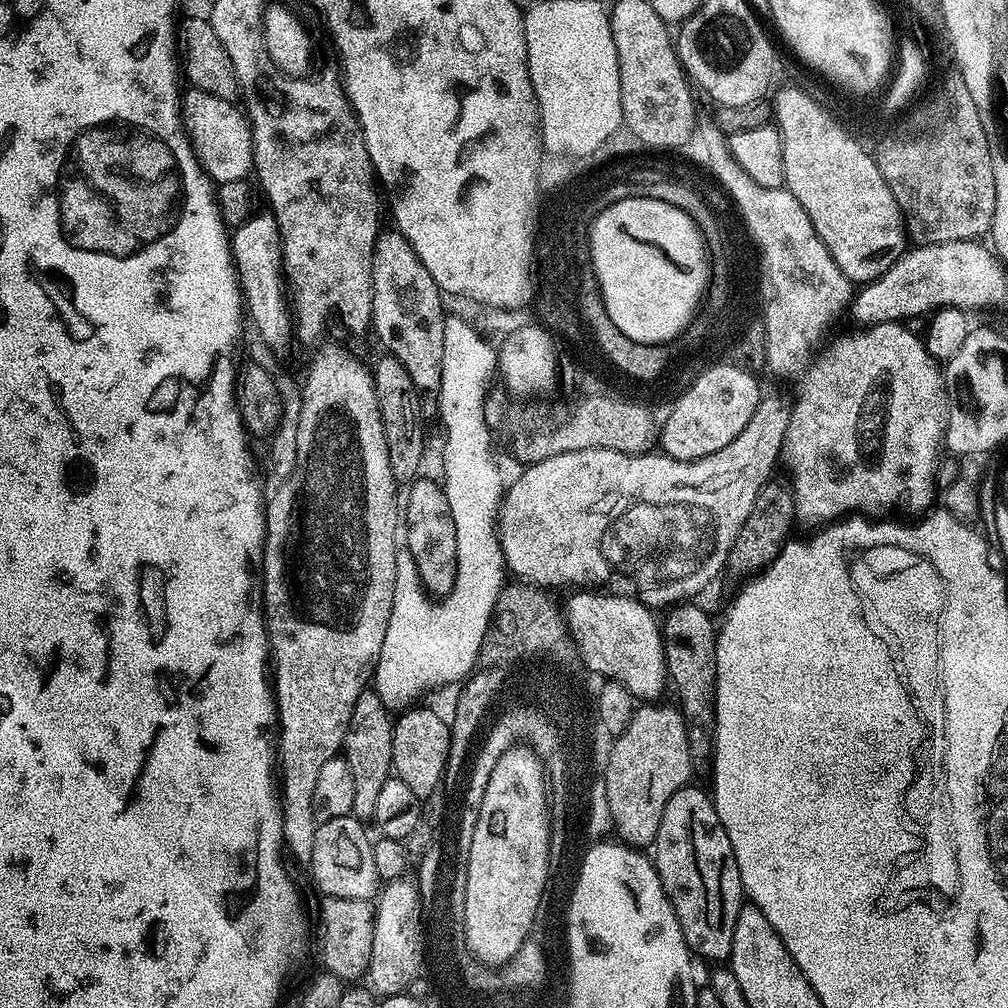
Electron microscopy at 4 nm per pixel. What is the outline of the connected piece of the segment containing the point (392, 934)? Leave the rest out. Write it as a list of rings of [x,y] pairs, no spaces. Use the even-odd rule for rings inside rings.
[[[408,878],[389,880],[379,889],[375,901],[374,940],[370,946],[370,966],[367,983],[377,997],[396,996],[421,973],[417,969],[418,941],[416,917],[421,914],[420,894],[417,885]],[[380,898],[380,901],[378,900]]]

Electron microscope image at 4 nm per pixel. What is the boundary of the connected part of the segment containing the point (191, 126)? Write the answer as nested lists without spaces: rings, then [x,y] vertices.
[[[189,87],[182,96],[182,123],[188,141],[196,155],[200,167],[216,184],[244,180],[253,171],[252,167],[252,128],[248,125],[247,115],[233,101],[223,100],[214,94],[206,94],[202,90]]]

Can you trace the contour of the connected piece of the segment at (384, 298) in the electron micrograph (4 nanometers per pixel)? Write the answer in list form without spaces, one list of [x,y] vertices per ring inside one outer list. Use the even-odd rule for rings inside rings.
[[[395,230],[381,231],[376,239],[372,271],[374,302],[371,331],[376,331],[383,351],[398,358],[410,374],[416,388],[442,386],[442,354],[444,353],[444,300],[440,287],[430,278],[430,270],[422,266],[412,243]]]

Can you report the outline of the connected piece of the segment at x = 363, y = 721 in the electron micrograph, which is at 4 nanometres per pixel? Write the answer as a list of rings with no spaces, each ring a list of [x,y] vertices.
[[[366,690],[362,694],[358,694],[358,702],[354,702],[354,714],[350,714],[350,726],[346,730],[346,738],[342,749],[342,757],[349,763],[350,771],[354,776],[352,812],[357,817],[368,818],[372,816],[374,802],[378,802],[378,793],[382,790],[382,782],[393,775],[393,723],[390,709],[382,702],[382,698],[377,692]]]

